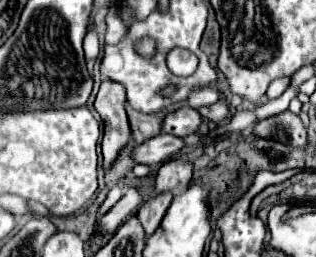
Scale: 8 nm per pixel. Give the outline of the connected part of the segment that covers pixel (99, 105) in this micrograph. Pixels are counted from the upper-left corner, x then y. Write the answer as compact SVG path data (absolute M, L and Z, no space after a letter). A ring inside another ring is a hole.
M103 80L95 98L95 110L103 120L103 168L109 172L119 152L131 140L131 128L125 112L125 88L113 80Z

